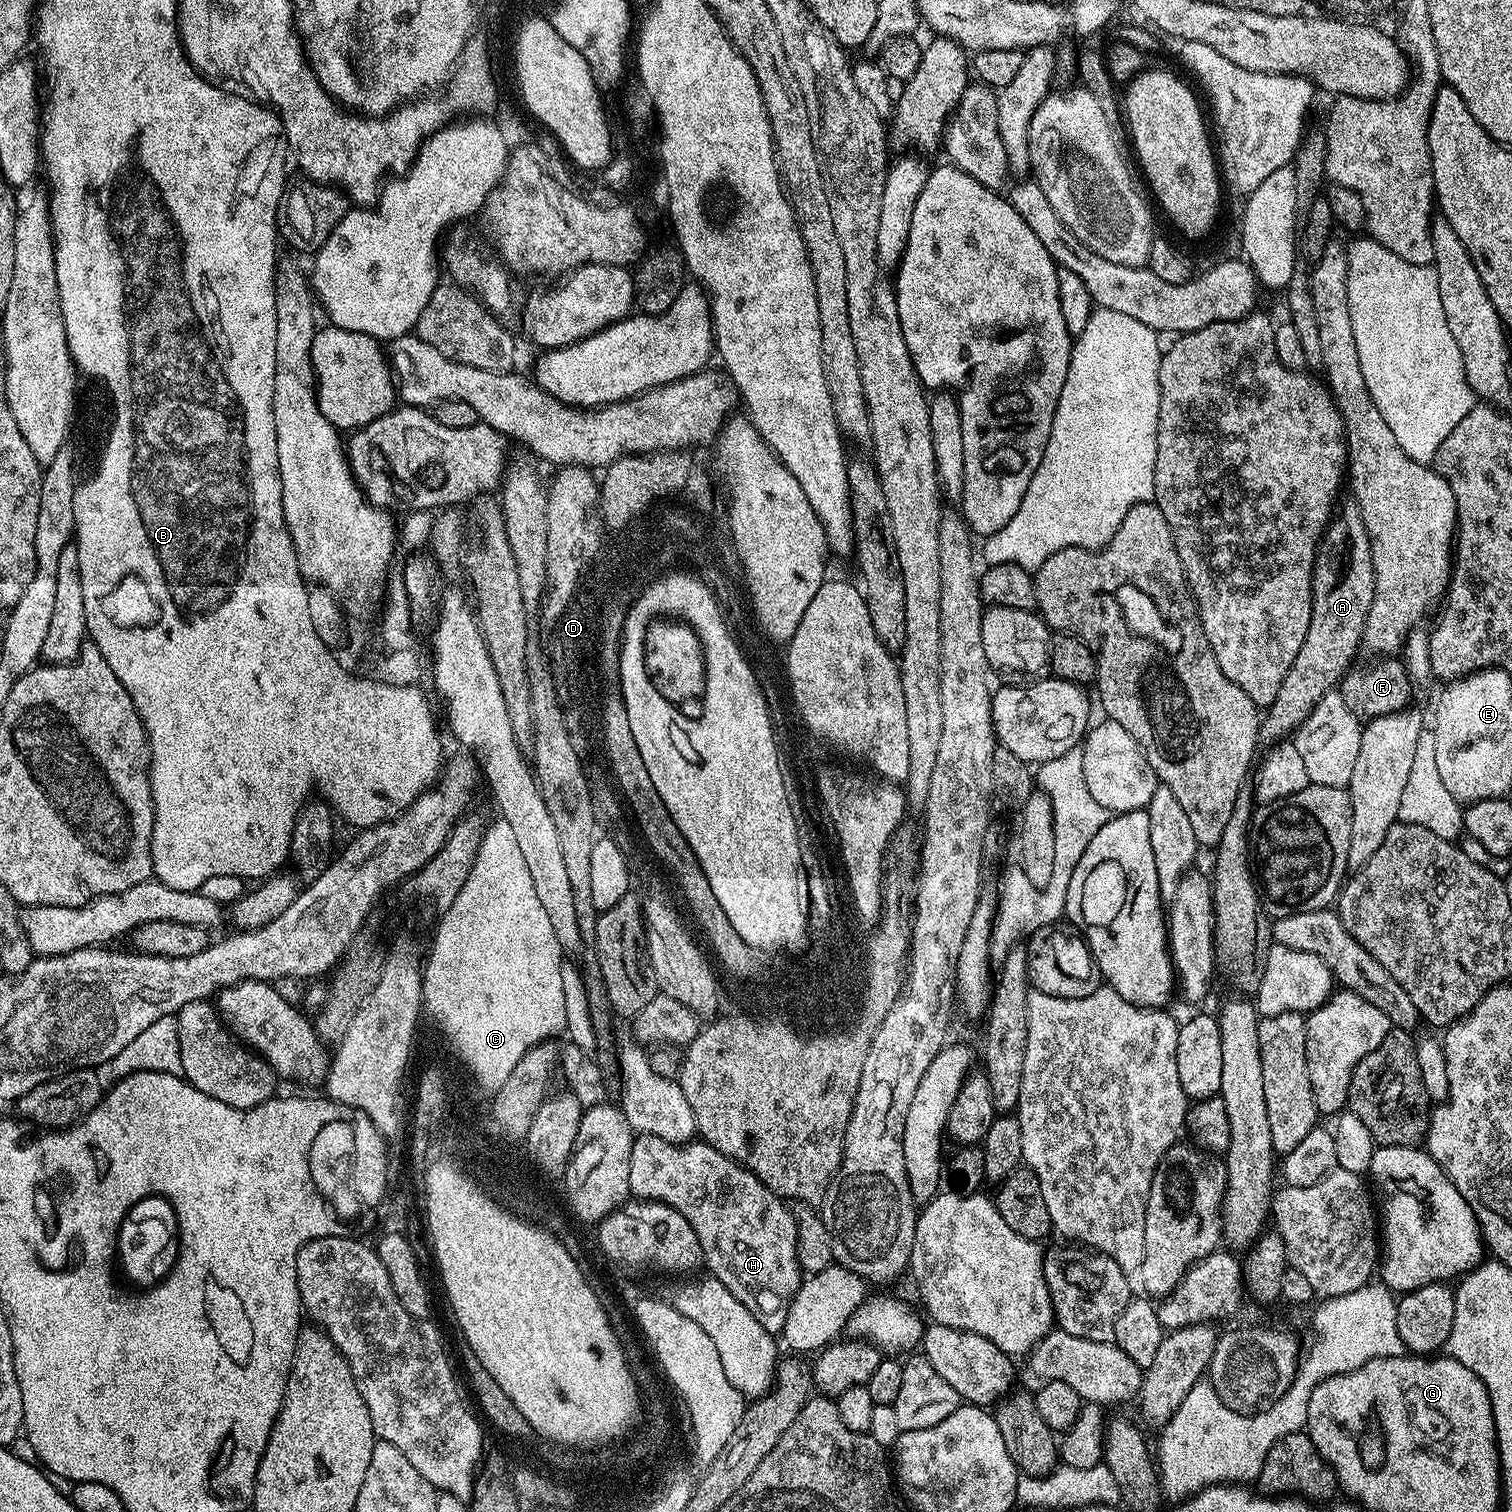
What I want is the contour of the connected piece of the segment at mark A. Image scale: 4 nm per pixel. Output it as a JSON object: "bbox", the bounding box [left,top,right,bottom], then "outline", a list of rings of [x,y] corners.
{"bbox":[1259,502,1375,743],"outline":[[[1354,502],[1343,503],[1329,521],[1317,547],[1312,573],[1310,625],[1297,657],[1282,680],[1277,697],[1261,717],[1259,734],[1263,743],[1277,743],[1291,735],[1318,701],[1337,687],[1341,677],[1349,671],[1352,658],[1363,641],[1366,615],[1373,604],[1375,581],[1372,541],[1360,507]]]}

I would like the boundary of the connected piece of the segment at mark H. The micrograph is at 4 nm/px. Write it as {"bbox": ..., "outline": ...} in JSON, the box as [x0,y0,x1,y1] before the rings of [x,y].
{"bbox":[630,1134,802,1334],"outline":[[[643,1134],[637,1135],[633,1139],[630,1150],[630,1193],[637,1200],[657,1200],[674,1210],[678,1210],[678,1214],[682,1214],[682,1218],[686,1218],[686,1222],[690,1222],[690,1226],[694,1226],[694,1234],[698,1234],[698,1242],[704,1251],[703,1263],[706,1268],[708,1264],[707,1271],[715,1276],[718,1282],[722,1282],[722,1286],[726,1286],[726,1290],[730,1290],[730,1294],[734,1294],[734,1298],[738,1298],[738,1302],[742,1302],[753,1312],[758,1318],[758,1322],[762,1322],[766,1331],[773,1334],[783,1333],[784,1311],[793,1294],[800,1289],[802,1269],[796,1257],[796,1217],[793,1209],[781,1197],[774,1195],[750,1170],[746,1170],[738,1162],[726,1158],[726,1154],[714,1150],[714,1146],[703,1142],[671,1144],[657,1136],[645,1136]]]}

